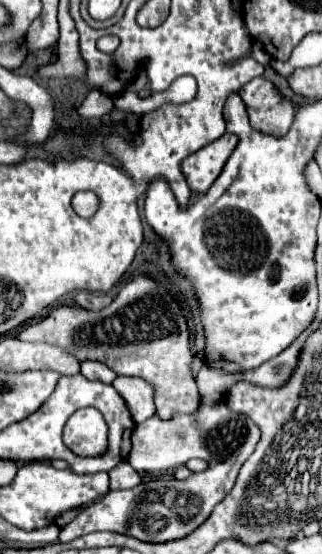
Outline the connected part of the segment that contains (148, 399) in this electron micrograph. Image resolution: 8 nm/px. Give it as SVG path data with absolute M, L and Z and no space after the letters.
M117 377L113 383L115 391L125 399L127 409L133 415L135 423L149 419L155 413L153 389L145 379L139 377Z

